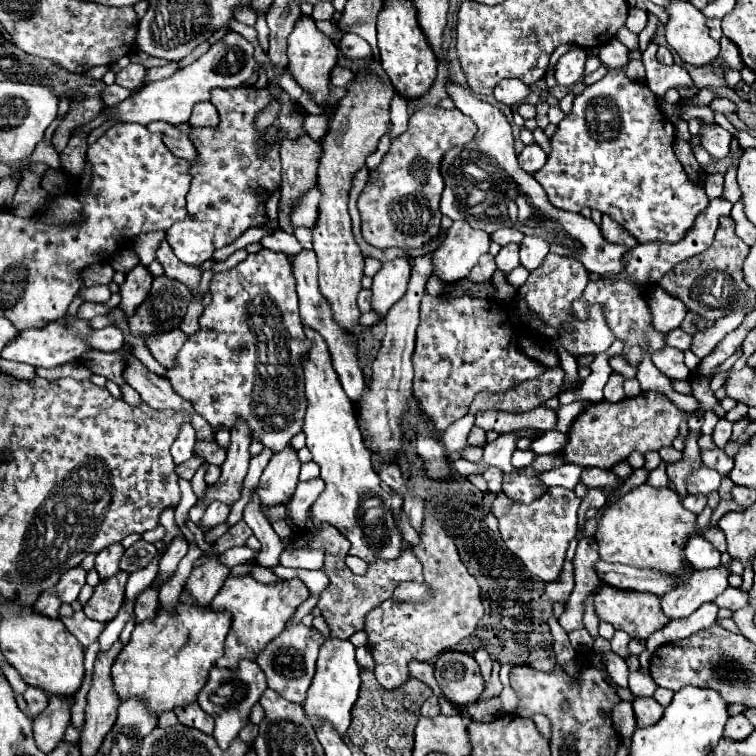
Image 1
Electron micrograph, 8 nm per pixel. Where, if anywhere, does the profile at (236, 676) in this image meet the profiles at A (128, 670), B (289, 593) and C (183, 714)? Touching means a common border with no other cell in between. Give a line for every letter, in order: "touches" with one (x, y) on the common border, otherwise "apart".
A: touches (205, 683)
B: touches (237, 667)
C: touches (209, 714)

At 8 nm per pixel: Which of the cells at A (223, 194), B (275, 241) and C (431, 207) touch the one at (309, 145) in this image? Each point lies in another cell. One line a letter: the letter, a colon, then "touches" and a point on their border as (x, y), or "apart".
A: touches (279, 155)
B: touches (285, 231)
C: apart

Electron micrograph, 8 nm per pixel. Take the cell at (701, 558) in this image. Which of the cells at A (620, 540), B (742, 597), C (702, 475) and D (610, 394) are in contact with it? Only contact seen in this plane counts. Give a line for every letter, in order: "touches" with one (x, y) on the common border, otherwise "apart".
A: touches (684, 548)
B: apart
C: apart
D: apart

